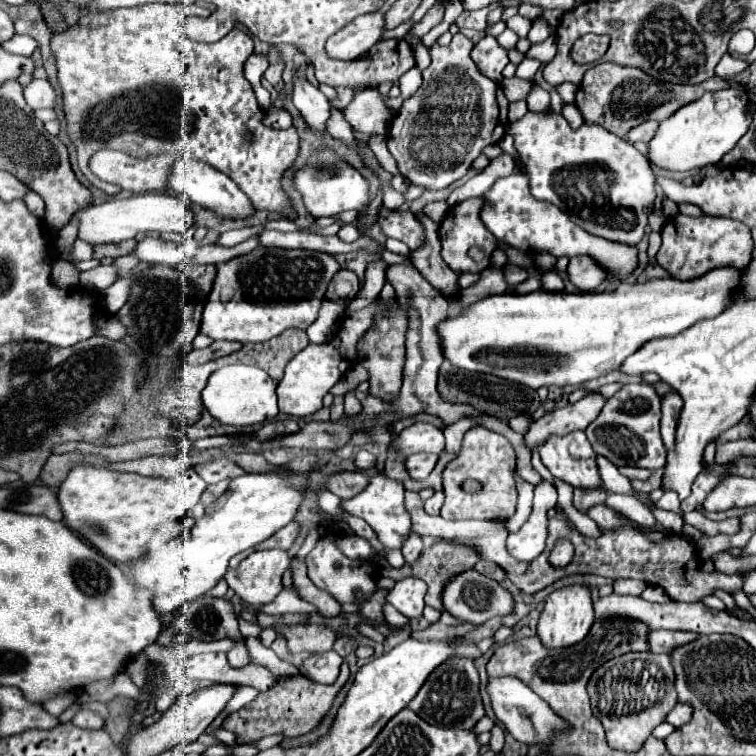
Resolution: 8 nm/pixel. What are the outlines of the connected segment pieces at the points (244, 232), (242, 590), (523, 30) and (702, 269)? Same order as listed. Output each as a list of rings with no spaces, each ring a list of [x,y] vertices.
[[[260,225],[244,227],[244,229],[232,229],[232,231],[222,233],[218,243],[224,245],[224,247],[232,247],[232,245],[238,245],[238,243],[242,243],[242,241],[246,241],[246,239],[250,239],[250,237],[254,237],[254,235],[258,235],[258,233],[262,233],[262,229],[264,229],[264,227],[260,227]]]
[[[254,551],[236,569],[228,569],[224,579],[246,605],[262,607],[282,591],[282,575],[288,567],[286,551]]]
[[[517,14],[510,19],[508,19],[506,23],[506,27],[508,29],[512,29],[520,39],[524,39],[526,35],[528,35],[528,31],[530,31],[530,27],[532,27],[532,21]]]
[[[676,215],[670,217],[662,227],[662,247],[656,255],[656,261],[670,273],[670,277],[678,281],[692,281],[702,277],[702,273],[708,273],[718,267],[746,267],[752,259],[752,249],[754,241],[750,229],[740,221],[710,215]]]

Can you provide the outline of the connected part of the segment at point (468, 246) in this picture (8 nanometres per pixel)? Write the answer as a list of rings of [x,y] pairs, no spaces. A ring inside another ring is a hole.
[[[466,199],[448,209],[448,231],[442,233],[441,256],[446,265],[456,273],[480,273],[488,267],[490,255],[496,249],[496,237],[480,221],[482,199]]]

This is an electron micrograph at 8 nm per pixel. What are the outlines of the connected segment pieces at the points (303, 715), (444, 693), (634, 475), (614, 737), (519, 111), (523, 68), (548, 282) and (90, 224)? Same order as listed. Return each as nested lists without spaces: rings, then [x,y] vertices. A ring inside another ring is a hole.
[[[346,663],[346,667],[340,669],[340,675],[332,685],[314,683],[312,679],[308,679],[304,675],[292,675],[286,679],[278,679],[268,691],[260,691],[258,697],[248,707],[242,707],[240,711],[228,715],[222,723],[222,727],[236,733],[240,739],[240,745],[258,741],[258,739],[262,739],[266,735],[274,735],[274,733],[282,733],[286,739],[304,735],[318,725],[322,715],[326,715],[326,711],[330,709],[330,705],[334,701],[334,695],[348,681],[348,675],[350,675],[350,671],[348,671],[348,663]]]
[[[454,657],[438,665],[432,671],[432,675],[428,675],[418,695],[410,701],[410,709],[414,709],[430,725],[472,729],[478,723],[478,719],[486,715],[482,695],[480,695],[480,677],[474,667],[474,661],[464,657]]]
[[[620,467],[620,473],[624,475],[624,477],[628,477],[630,481],[634,481],[634,479],[648,479],[650,477],[650,471],[646,471],[646,469],[636,469],[636,467]]]
[[[650,651],[614,657],[592,673],[588,695],[592,701],[592,713],[604,725],[608,745],[612,749],[636,753],[642,749],[654,727],[664,723],[666,715],[678,701],[672,659]]]
[[[514,101],[514,103],[510,103],[510,107],[508,107],[508,119],[510,119],[510,121],[518,121],[526,111],[528,111],[526,101]]]
[[[524,59],[520,65],[518,65],[518,69],[516,69],[516,77],[520,77],[520,79],[534,79],[534,73],[540,69],[540,61],[536,61],[536,59]]]
[[[544,271],[540,275],[540,281],[542,281],[542,289],[546,291],[562,291],[564,289],[564,281],[558,273],[552,273],[552,271]]]
[[[146,193],[132,195],[128,199],[110,199],[100,205],[90,205],[74,213],[72,223],[78,225],[78,239],[90,245],[106,245],[106,243],[122,243],[134,239],[138,233],[162,233],[176,231],[186,233],[194,225],[194,213],[180,199],[166,193]]]

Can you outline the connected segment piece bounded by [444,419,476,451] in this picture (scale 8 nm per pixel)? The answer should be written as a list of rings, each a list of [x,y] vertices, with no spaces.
[[[460,419],[454,425],[446,425],[444,435],[446,435],[446,449],[448,451],[460,451],[460,443],[462,443],[462,435],[474,427],[476,423],[470,419]]]

